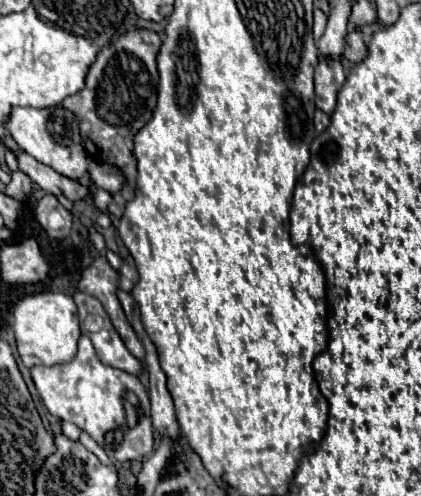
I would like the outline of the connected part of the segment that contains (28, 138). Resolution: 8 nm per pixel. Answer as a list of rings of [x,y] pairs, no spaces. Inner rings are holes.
[[[61,106],[55,108],[13,108],[11,118],[7,122],[7,128],[13,136],[13,140],[17,142],[17,146],[31,154],[35,160],[39,160],[41,164],[53,168],[55,172],[61,172],[63,176],[69,176],[71,180],[79,180],[83,174],[87,174],[87,152],[81,146],[81,136],[79,136],[79,126],[77,126],[77,118],[69,112],[63,110]]]

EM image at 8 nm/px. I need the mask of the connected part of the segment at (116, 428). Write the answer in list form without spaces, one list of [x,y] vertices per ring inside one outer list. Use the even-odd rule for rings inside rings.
[[[87,336],[79,338],[79,352],[71,362],[49,368],[33,366],[31,376],[49,414],[61,420],[75,422],[103,448],[107,434],[109,458],[127,462],[141,460],[143,456],[149,456],[153,452],[155,438],[151,426],[151,404],[143,384],[137,376],[129,376],[123,370],[101,364]]]

